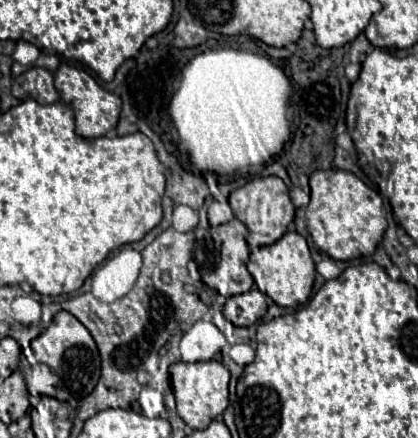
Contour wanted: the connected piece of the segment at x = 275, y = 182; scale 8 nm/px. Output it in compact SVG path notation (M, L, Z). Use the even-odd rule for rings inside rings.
M277 176L254 177L243 187L229 195L233 213L249 231L248 245L252 247L273 245L283 237L289 223L295 217L295 207L287 193L287 185Z

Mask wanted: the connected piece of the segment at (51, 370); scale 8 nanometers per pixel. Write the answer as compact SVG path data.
M59 311L45 333L31 341L31 349L35 355L35 367L31 373L25 373L31 395L49 395L59 401L79 401L95 389L101 365L99 351L89 331L71 313Z

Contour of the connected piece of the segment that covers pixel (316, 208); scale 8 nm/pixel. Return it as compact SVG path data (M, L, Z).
M341 169L313 171L309 177L309 187L311 201L307 205L307 229L311 233L313 247L337 261L373 255L387 229L381 195L369 189L353 173Z

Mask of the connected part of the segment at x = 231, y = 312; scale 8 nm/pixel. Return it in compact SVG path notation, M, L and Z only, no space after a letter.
M253 287L247 293L229 297L223 307L225 319L237 327L251 327L265 313L267 313L267 297L257 287Z

